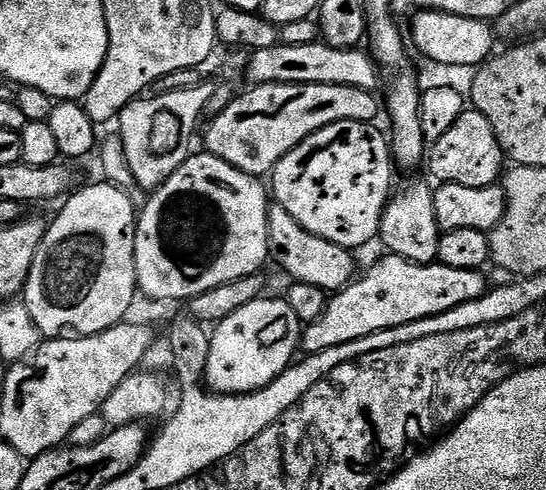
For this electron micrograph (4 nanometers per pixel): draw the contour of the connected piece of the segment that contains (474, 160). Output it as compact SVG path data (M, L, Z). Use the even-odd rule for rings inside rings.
M467 110L460 114L460 118L456 118L456 122L448 129L448 134L444 134L444 138L440 138L429 149L428 152L428 168L430 164L430 172L435 176L438 184L455 184L456 186L492 186L498 184L500 177L503 175L504 157L502 147L496 138L496 134L492 130L492 122L488 122L488 118L484 118L484 114Z

